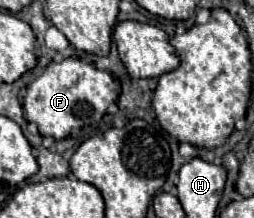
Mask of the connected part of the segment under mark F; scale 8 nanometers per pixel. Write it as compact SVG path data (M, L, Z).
M66 58L62 62L50 62L44 72L28 86L24 96L24 116L34 122L42 136L52 136L54 140L66 138L74 128L98 122L106 108L120 96L120 82L92 64L84 64L78 58Z

